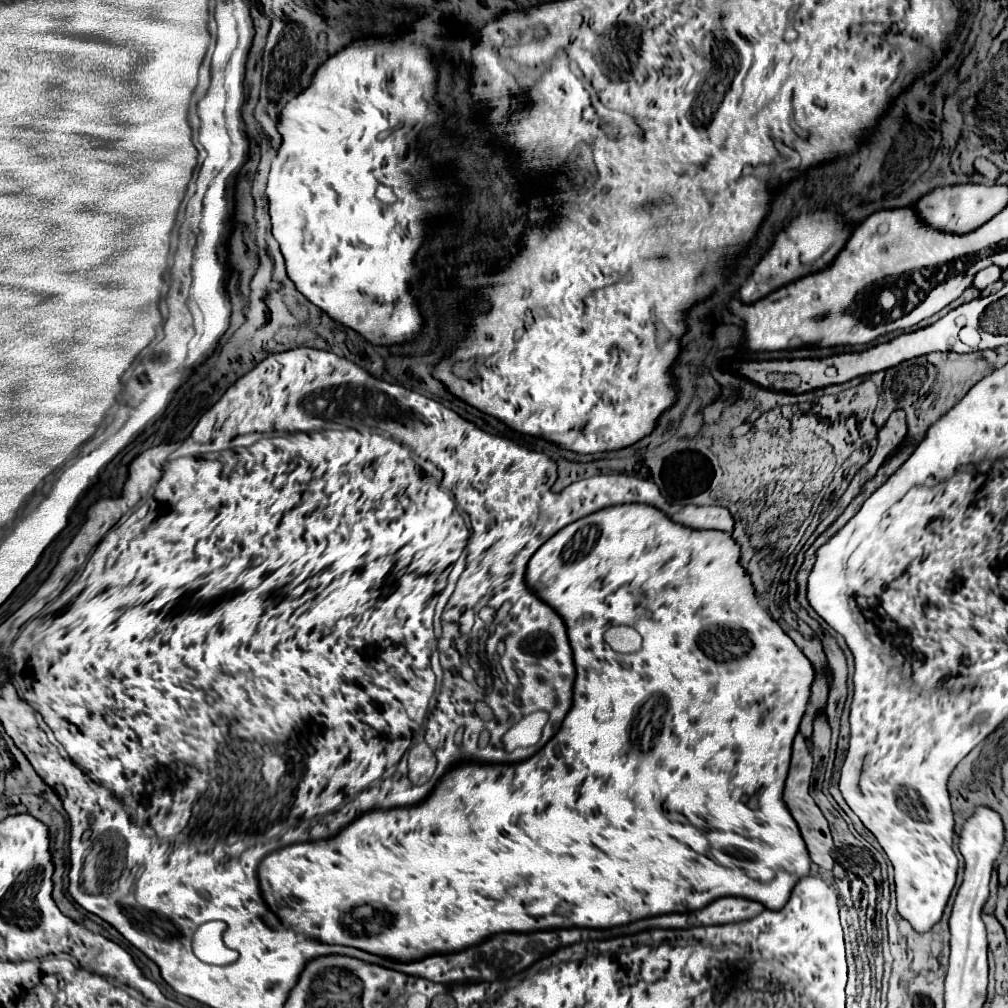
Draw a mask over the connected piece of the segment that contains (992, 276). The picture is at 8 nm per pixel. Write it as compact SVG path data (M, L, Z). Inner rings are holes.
M991 268L991 270L981 270L981 272L977 272L977 278L975 278L975 286L977 286L977 290L983 290L983 288L987 288L989 284L993 284L993 282L997 282L1001 278L1001 268Z

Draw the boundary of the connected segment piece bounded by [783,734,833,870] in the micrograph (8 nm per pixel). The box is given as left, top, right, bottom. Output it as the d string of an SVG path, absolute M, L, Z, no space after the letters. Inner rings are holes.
M797 734L795 738L795 744L793 744L793 756L791 756L791 768L789 768L789 776L787 776L787 782L785 782L785 792L783 792L783 800L791 812L791 816L795 818L795 822L799 824L799 830L801 830L801 836L807 844L807 850L809 850L809 856L811 856L811 862L817 864L819 868L825 868L825 870L833 870L833 858L831 858L831 850L833 850L833 840L831 840L831 834L829 834L829 824L827 820L823 818L821 810L817 808L817 804L813 802L813 798L809 796L809 776L811 776L811 764L813 764L813 758L807 750L807 744L805 744L805 738L801 734Z

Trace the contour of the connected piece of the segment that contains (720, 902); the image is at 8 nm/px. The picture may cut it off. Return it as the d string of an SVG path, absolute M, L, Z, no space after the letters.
M723 896L711 902L709 906L697 910L693 916L695 916L695 924L711 926L711 924L729 924L729 922L749 920L761 914L763 910L765 906L761 902L739 898L739 896Z

